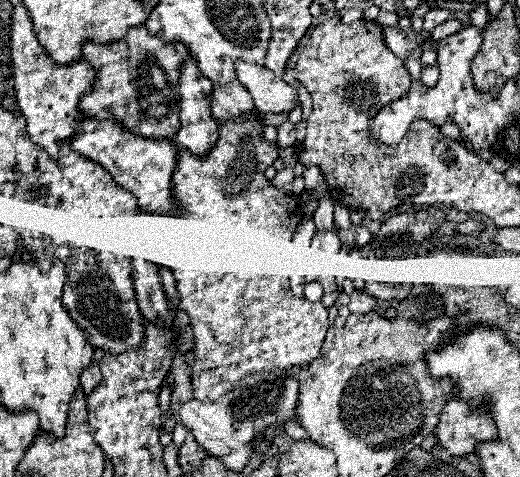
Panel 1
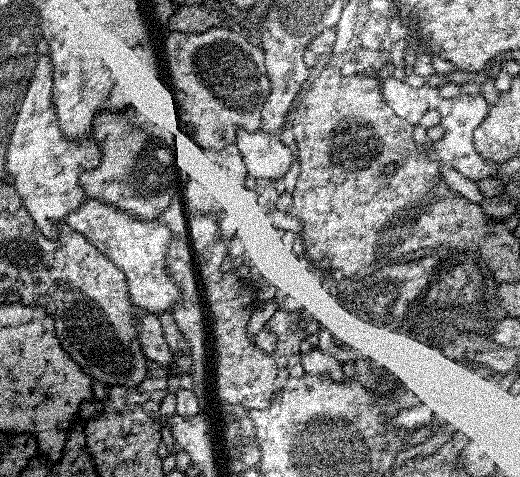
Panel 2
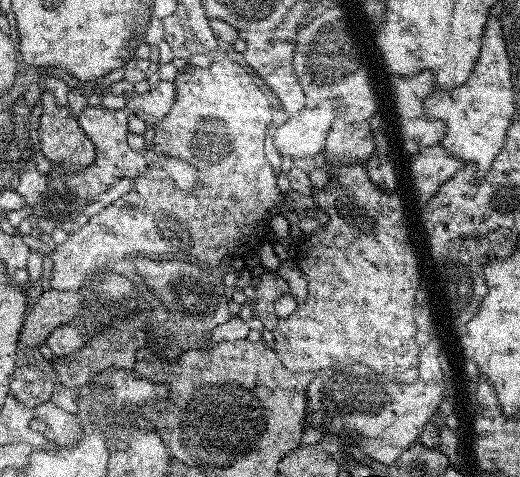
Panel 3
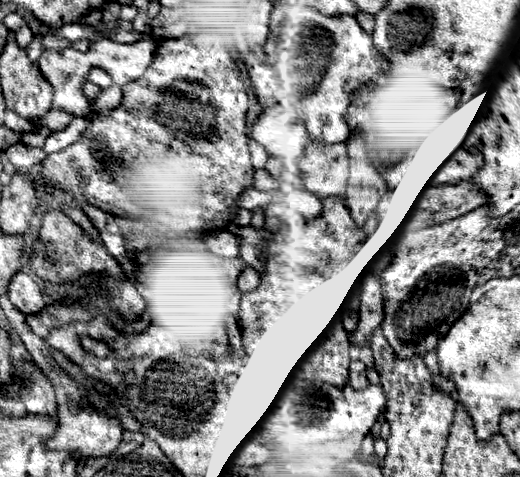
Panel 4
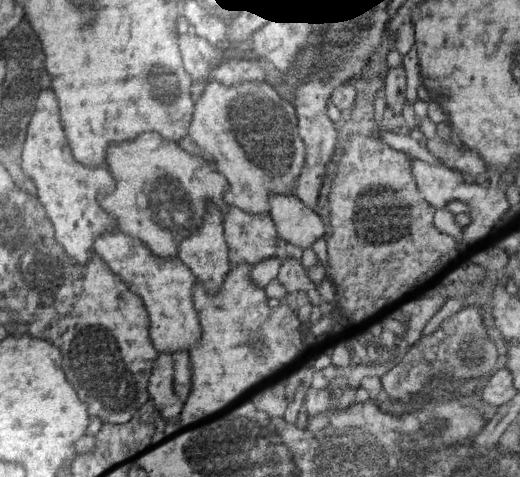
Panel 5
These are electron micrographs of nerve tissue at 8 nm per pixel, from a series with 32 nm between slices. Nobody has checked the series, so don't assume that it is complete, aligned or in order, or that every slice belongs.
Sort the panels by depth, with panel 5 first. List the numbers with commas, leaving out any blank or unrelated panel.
5, 4, 2, 3, 1

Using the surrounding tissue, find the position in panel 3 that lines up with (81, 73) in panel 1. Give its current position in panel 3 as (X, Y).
(440, 95)

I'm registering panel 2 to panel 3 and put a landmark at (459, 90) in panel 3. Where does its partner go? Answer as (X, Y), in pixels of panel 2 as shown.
(64, 138)

